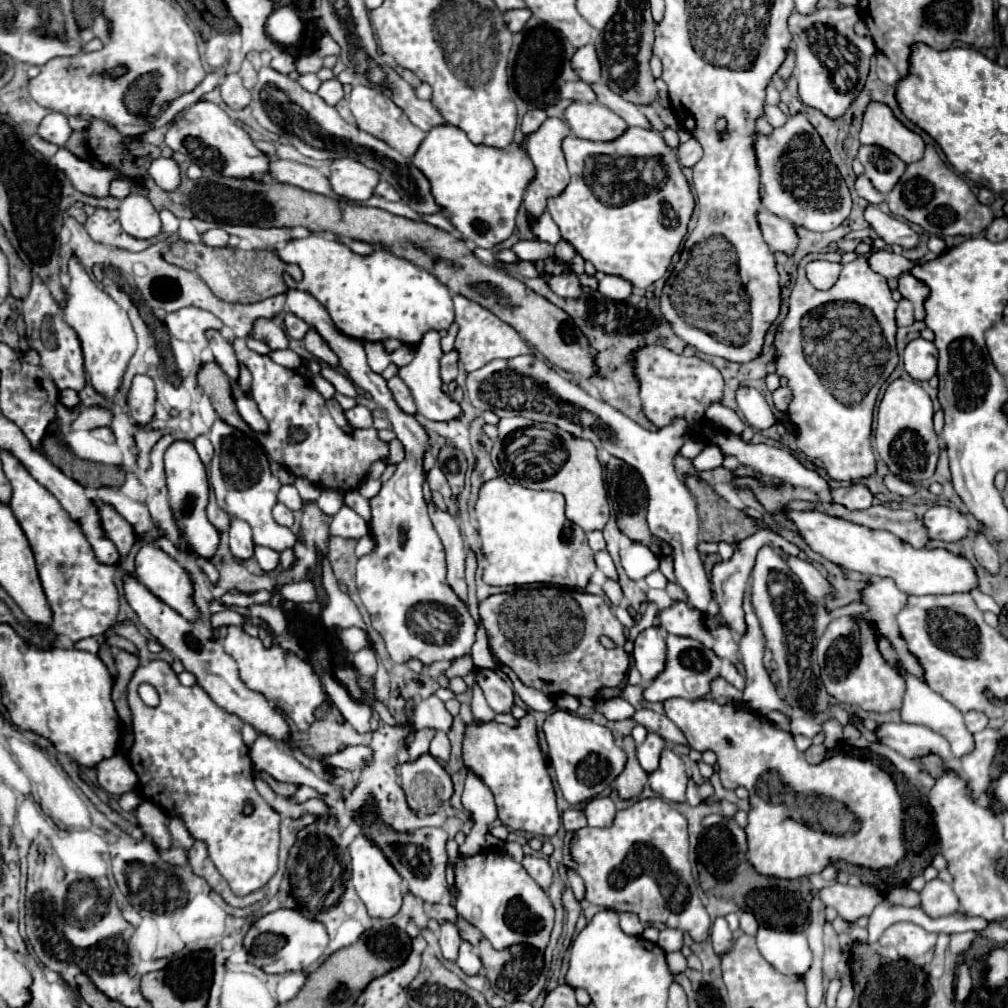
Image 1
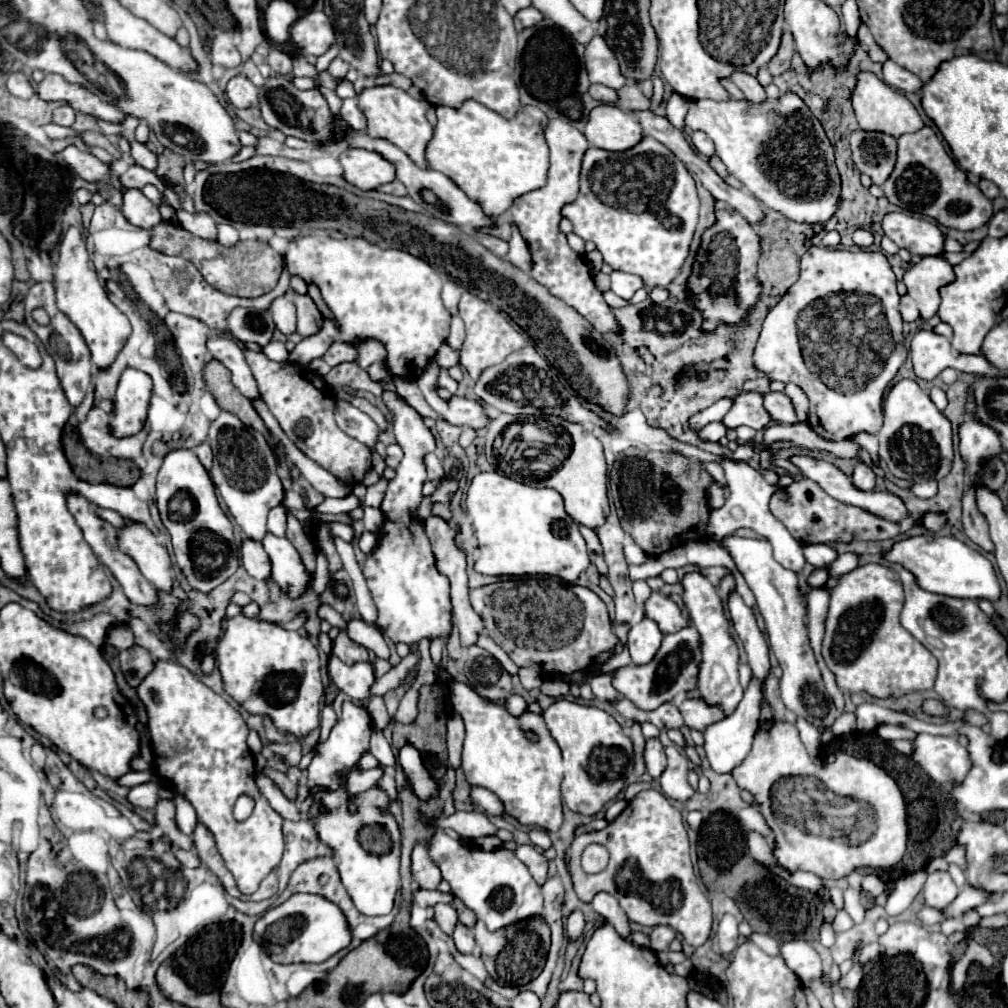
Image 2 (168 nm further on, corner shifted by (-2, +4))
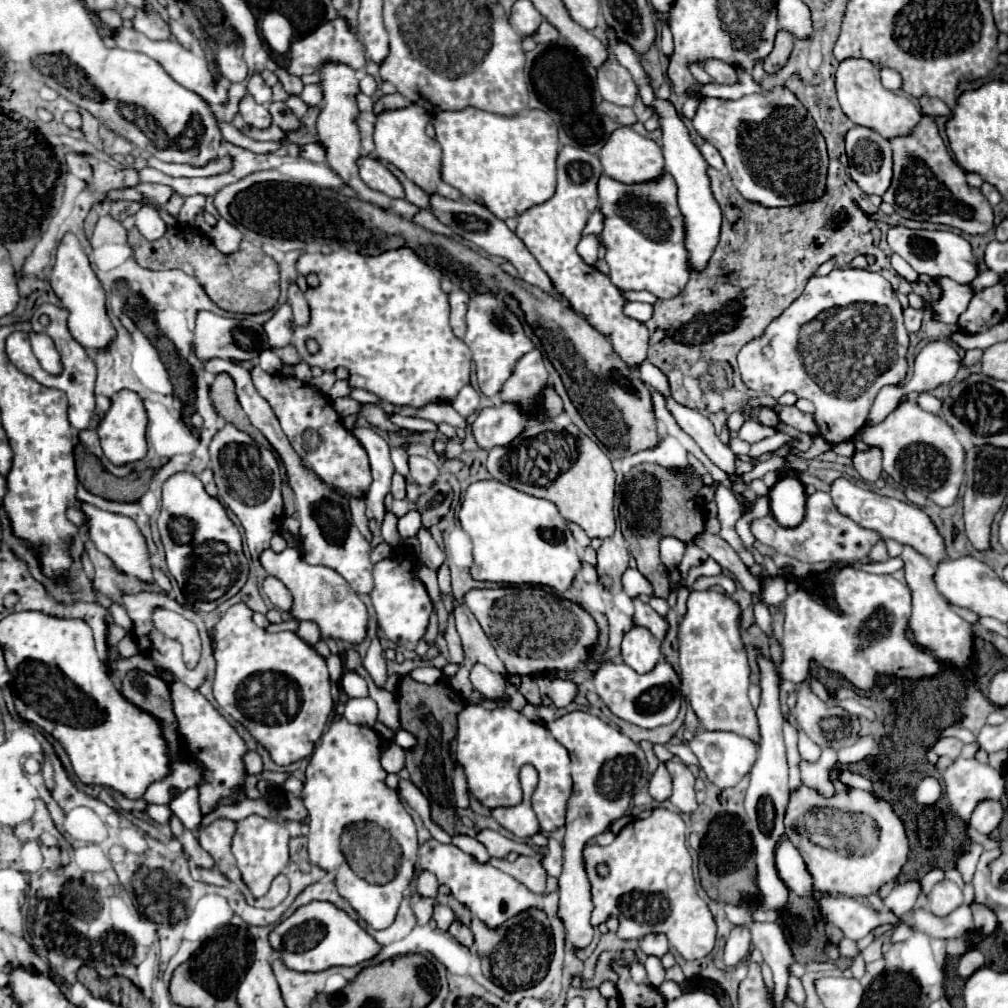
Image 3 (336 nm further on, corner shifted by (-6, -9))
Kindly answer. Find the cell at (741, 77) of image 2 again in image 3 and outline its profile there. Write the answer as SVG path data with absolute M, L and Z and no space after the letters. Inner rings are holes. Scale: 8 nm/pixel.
M708 58L702 62L702 68L714 78L714 82L718 84L734 84L738 80L736 76L736 68L722 62L722 60L716 60L716 58Z

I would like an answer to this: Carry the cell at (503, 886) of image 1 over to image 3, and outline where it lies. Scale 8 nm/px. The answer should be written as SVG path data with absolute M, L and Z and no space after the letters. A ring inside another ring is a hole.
M430 838L418 850L418 872L422 870L434 872L438 882L446 884L452 890L452 896L460 900L464 906L468 906L472 916L478 916L488 928L498 928L514 914L538 904L538 896L530 892L526 886L522 886L518 880L510 878L510 874L490 864L480 864L454 844L440 844L434 838Z

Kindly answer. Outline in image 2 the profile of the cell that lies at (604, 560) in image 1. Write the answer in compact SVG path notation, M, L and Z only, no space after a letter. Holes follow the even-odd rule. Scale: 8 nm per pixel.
M580 527L580 533L582 533L582 537L586 539L588 549L590 549L592 553L596 553L596 555L602 555L602 545L600 545L600 541L598 541L598 535L596 535L592 529L588 529L588 527Z

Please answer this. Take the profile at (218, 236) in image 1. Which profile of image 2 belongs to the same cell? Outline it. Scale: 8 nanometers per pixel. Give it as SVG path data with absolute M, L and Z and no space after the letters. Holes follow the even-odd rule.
M178 209L178 223L190 233L194 233L196 237L202 237L206 241L216 241L218 237L218 225L212 221L210 215L204 215L204 213L192 215L192 213Z

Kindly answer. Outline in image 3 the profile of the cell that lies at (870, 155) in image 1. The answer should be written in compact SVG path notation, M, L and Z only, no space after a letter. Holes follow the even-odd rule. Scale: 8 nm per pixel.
M854 126L846 134L846 154L850 176L868 196L882 196L892 180L890 142L876 130Z

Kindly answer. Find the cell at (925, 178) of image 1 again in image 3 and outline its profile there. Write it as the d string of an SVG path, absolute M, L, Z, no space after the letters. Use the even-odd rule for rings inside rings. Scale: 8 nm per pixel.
M924 116L908 136L892 138L890 146L894 154L894 178L882 200L892 204L900 216L948 224L966 234L984 234L994 226L990 202L986 202L978 188L968 186L966 172L948 154L934 116Z

